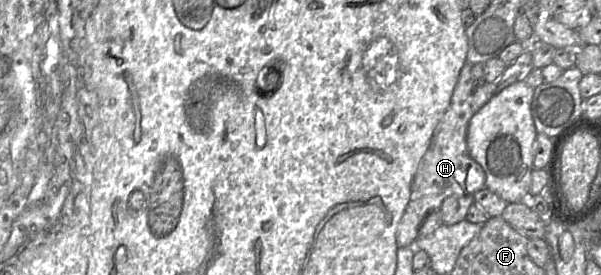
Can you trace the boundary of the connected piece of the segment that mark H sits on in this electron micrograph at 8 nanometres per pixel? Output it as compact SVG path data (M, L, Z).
M529 45L510 66L505 68L500 78L494 82L486 82L480 86L475 85L471 76L472 65L466 62L462 67L449 107L435 127L430 145L418 165L412 181L411 199L396 231L398 247L414 246L419 237L419 227L424 218L430 212L439 209L446 197L474 195L478 190L485 187L485 172L481 165L470 156L467 149L468 123L472 116L494 95L515 82L525 81L534 68Z

